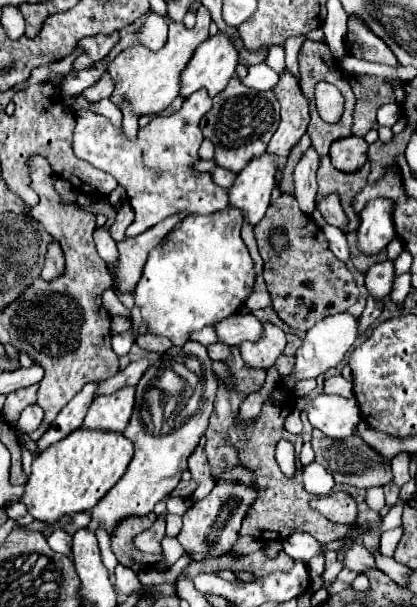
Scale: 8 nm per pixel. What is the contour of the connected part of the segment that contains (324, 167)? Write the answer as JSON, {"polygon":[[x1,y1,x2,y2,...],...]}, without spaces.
{"polygon":[[328,156,320,160,320,168,318,168,318,194,336,192,340,196,344,214,348,216,348,220,352,220,352,226,350,228,344,228,344,234,354,232,358,228,358,224,360,224,358,216,350,208,350,202,366,186,368,174,370,174,370,164,368,162,358,172,344,174,344,172,340,172,340,170,336,170,332,166,332,162,330,162]]}

